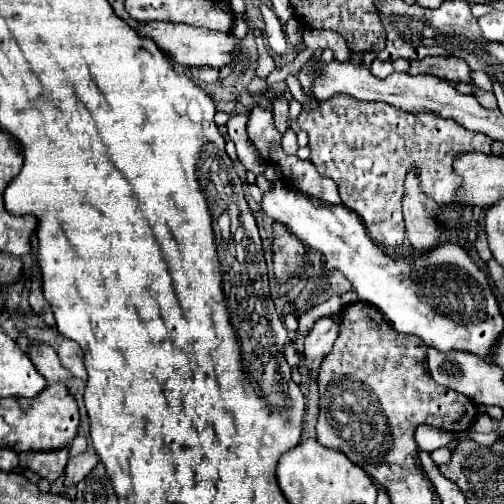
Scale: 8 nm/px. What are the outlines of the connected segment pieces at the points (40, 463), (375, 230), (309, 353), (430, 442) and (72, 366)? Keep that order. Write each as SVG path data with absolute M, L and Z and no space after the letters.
M61 448L61 450L53 450L53 452L27 452L27 454L19 454L19 466L27 468L31 472L35 472L37 476L55 482L67 466L69 460L69 448Z
M335 96L327 102L319 102L315 110L305 110L299 114L299 128L309 134L311 146L311 162L319 170L321 176L331 178L339 186L339 196L343 204L361 216L369 236L383 246L399 246L403 242L403 214L401 214L401 198L403 198L403 180L409 168L417 168L419 182L423 192L433 198L437 204L451 202L455 190L459 186L459 176L453 172L451 160L459 152L491 152L491 138L481 132L467 130L451 118L439 118L437 114L427 112L403 112L383 102L361 102L355 98Z
M333 316L319 318L315 322L315 326L311 328L311 332L307 334L303 352L305 352L307 368L313 378L317 378L319 364L331 352L333 342L337 340L337 334L339 334L339 324L335 322Z
M421 424L415 430L415 440L417 440L417 446L421 450L433 452L437 448L449 446L455 440L455 436L451 432L441 430L441 428L435 428L435 426L429 426L429 424Z
M63 340L61 346L57 348L57 354L59 354L59 360L61 364L77 378L81 380L87 380L87 370L85 370L85 364L83 364L83 348L77 344L77 342L71 342L71 340Z

